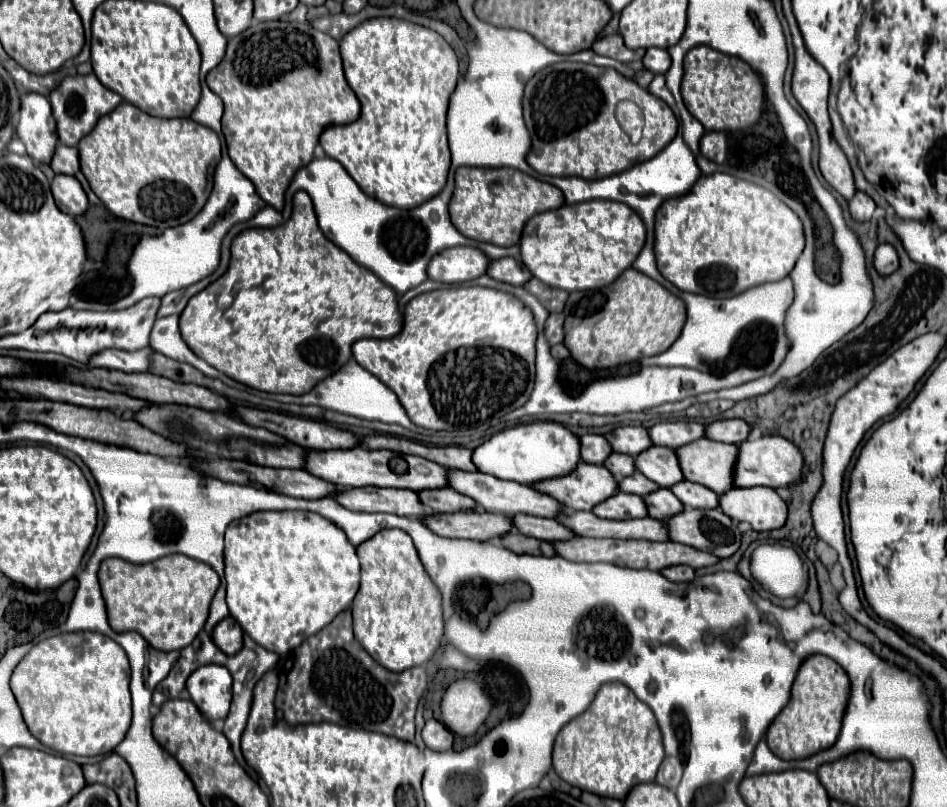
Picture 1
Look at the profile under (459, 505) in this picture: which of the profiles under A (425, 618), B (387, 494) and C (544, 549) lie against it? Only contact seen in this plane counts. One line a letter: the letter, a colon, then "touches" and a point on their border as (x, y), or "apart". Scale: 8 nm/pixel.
A: apart
B: touches (421, 503)
C: apart

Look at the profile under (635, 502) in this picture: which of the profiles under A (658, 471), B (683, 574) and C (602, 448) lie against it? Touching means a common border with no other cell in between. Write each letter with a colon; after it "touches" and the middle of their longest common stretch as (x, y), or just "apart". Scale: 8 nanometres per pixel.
A: apart
B: apart
C: apart

